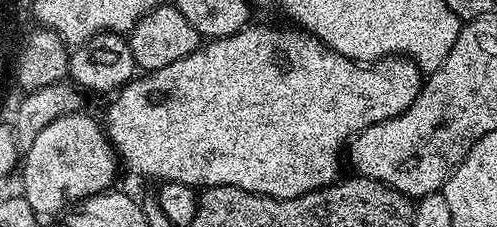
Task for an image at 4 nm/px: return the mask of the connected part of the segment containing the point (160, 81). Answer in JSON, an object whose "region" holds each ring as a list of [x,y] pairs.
{"region":[[[248,24],[247,28],[228,37],[216,37],[200,44],[199,48],[165,67],[153,69],[136,76],[114,94],[115,102],[107,109],[105,132],[111,142],[118,160],[123,161],[135,173],[143,177],[160,177],[163,183],[174,183],[188,187],[210,187],[228,185],[241,191],[249,191],[277,199],[293,199],[314,189],[332,184],[340,176],[339,152],[363,129],[395,117],[406,111],[419,97],[421,70],[410,57],[392,55],[380,57],[374,63],[359,64],[331,52],[328,45],[322,45],[312,33],[298,27],[278,29],[275,25]]]}

